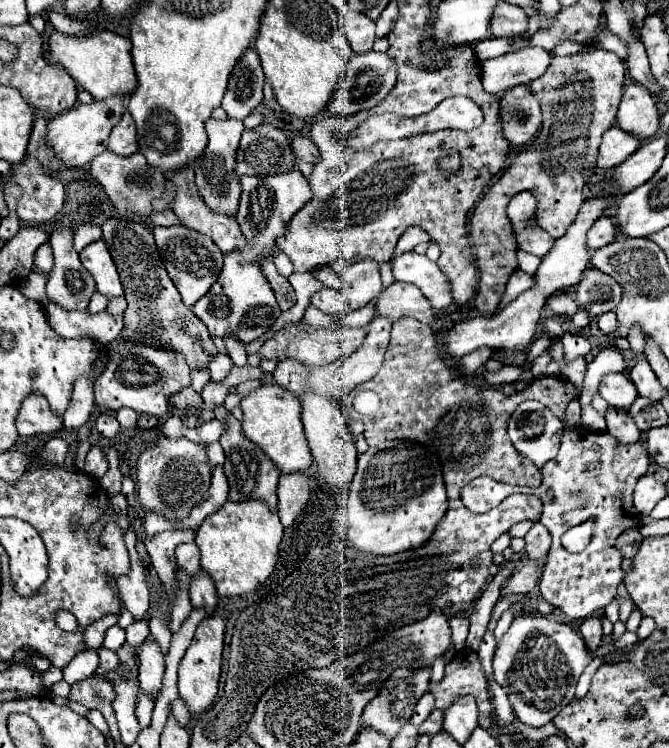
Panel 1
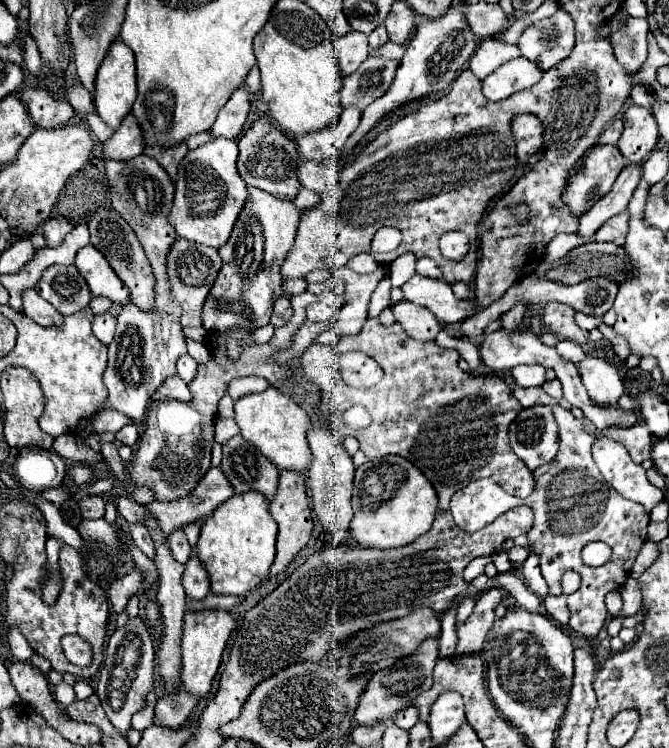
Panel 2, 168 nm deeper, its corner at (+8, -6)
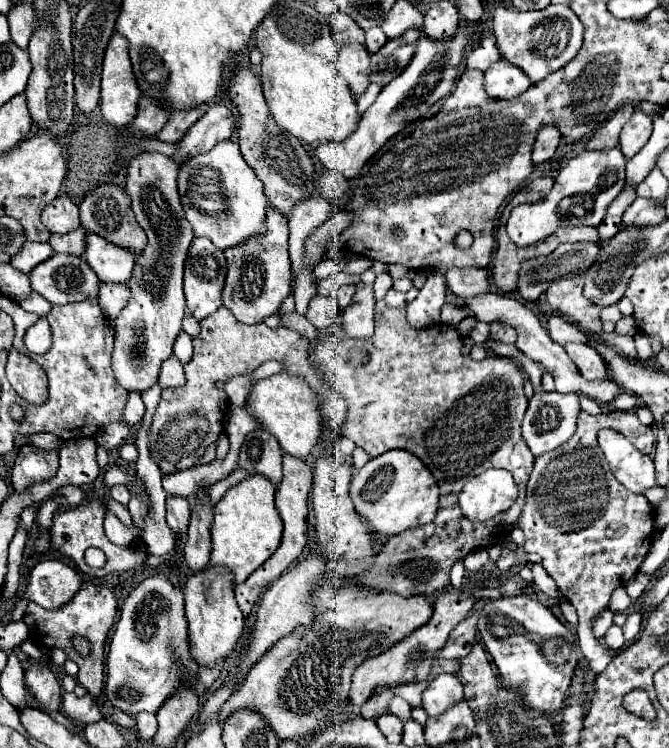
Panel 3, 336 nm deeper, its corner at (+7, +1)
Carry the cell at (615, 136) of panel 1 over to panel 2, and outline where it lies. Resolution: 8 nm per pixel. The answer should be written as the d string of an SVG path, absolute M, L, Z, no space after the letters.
M616 146L592 148L580 164L580 176L570 178L562 192L564 204L574 216L590 210L590 204L598 202L600 196L610 192L610 186L626 166L626 158Z

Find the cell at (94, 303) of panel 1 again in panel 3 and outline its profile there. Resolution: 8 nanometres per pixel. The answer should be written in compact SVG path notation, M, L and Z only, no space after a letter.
M101 285L99 287L99 307L103 309L105 317L115 319L123 305L127 303L127 285Z

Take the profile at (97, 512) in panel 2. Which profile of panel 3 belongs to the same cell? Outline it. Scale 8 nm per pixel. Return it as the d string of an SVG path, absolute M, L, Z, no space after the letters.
M63 487L61 495L69 501L71 507L77 507L77 505L85 503L85 495L83 495L83 491L79 487Z

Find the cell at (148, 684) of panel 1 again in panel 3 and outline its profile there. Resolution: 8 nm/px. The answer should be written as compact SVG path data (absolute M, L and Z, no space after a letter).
M113 709L111 721L115 721L119 727L125 727L125 729L133 729L133 727L137 725L137 719L135 719L135 715L127 715L127 713L123 713L123 711L117 711L117 709Z

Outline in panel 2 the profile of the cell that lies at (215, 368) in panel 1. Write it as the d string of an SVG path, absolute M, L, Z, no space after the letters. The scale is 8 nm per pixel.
M186 338L186 344L188 344L188 354L190 354L194 360L198 360L200 364L204 364L204 362L210 358L210 352L208 352L208 348L206 348L204 342L196 342L196 340L192 340L192 338Z

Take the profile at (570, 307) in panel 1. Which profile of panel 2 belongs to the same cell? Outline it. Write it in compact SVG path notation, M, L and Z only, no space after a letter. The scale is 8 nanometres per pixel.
M576 314L576 324L584 330L594 330L602 324L602 318L596 318L596 316L586 316L586 314Z

